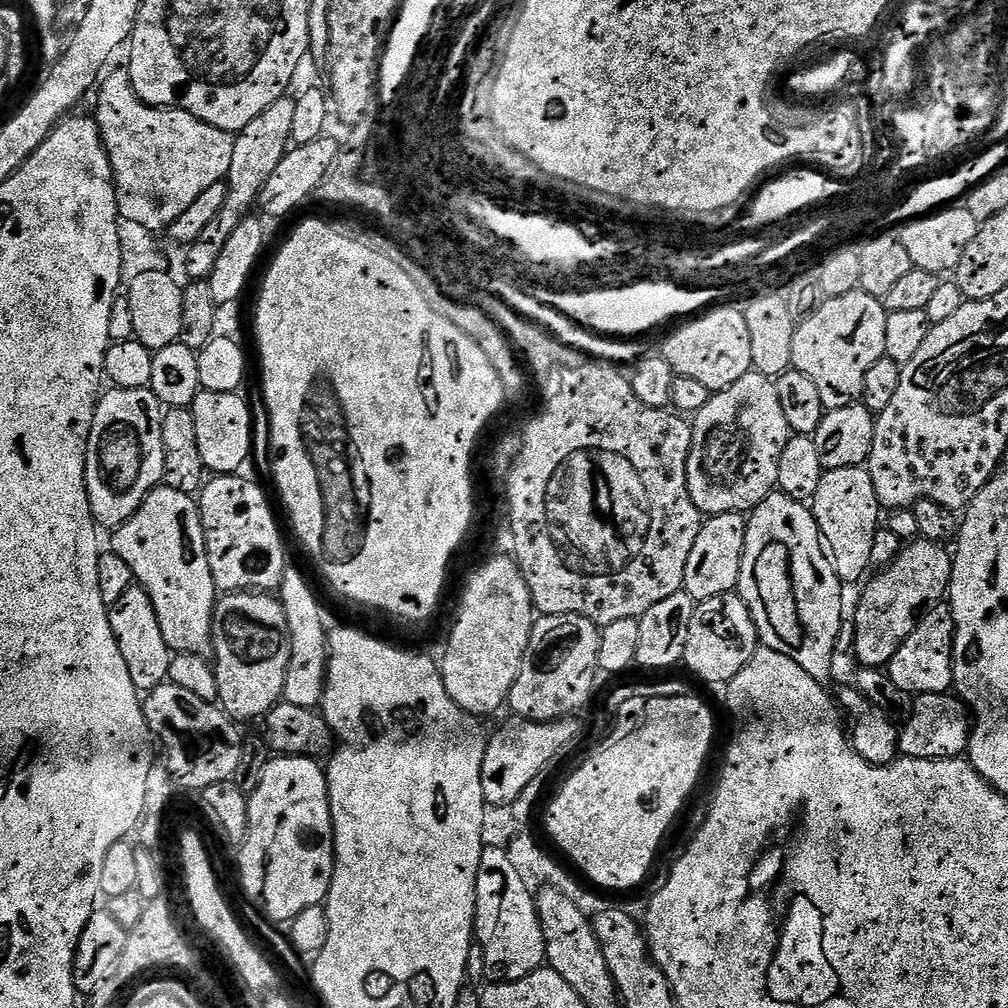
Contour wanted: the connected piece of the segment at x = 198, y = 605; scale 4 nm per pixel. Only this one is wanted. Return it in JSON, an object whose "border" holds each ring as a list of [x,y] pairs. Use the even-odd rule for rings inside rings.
{"border":[[[161,486],[151,492],[142,502],[142,506],[125,524],[115,529],[111,547],[130,566],[133,577],[139,587],[145,588],[154,602],[154,610],[158,614],[158,622],[164,631],[169,646],[183,645],[192,650],[203,642],[212,639],[212,616],[216,613],[218,589],[216,579],[210,570],[208,547],[204,537],[204,527],[200,517],[200,505],[189,493]]]}

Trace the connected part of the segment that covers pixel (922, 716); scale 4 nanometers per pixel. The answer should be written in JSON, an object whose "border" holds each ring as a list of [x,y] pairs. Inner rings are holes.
{"border":[[[920,694],[915,697],[916,705],[908,716],[908,721],[902,724],[900,733],[900,751],[904,756],[923,758],[923,760],[955,760],[963,757],[969,751],[972,736],[972,724],[968,721],[969,705],[953,694]]]}

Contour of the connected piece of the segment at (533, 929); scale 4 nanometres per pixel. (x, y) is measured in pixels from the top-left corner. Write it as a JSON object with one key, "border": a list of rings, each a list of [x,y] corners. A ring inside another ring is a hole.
{"border":[[[485,847],[476,879],[474,940],[485,951],[485,970],[496,982],[521,980],[545,967],[548,943],[536,909],[536,896],[507,847]]]}

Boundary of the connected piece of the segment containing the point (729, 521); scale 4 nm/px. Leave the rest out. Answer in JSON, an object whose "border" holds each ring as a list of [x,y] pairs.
{"border":[[[727,512],[717,516],[709,515],[701,523],[698,542],[690,552],[690,562],[686,564],[683,591],[696,597],[697,601],[709,600],[727,592],[736,592],[743,570],[744,543],[746,542],[748,520],[745,513]]]}

